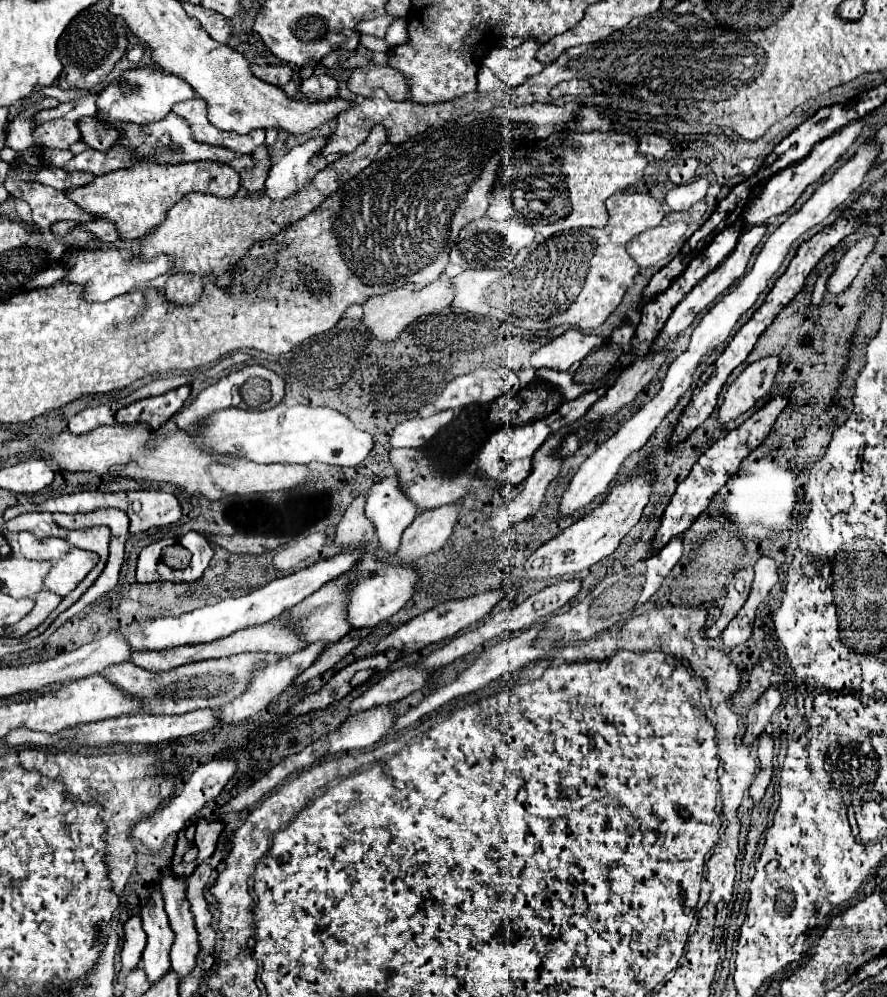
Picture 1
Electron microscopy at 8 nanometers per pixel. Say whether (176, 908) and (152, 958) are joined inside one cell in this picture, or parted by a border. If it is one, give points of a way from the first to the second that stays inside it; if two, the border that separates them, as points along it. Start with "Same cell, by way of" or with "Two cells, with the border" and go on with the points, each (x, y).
Two cells, with the border (159, 889), (163, 896), (164, 908), (167, 912), (171, 929), (174, 931), (174, 941), (170, 950), (171, 970)

